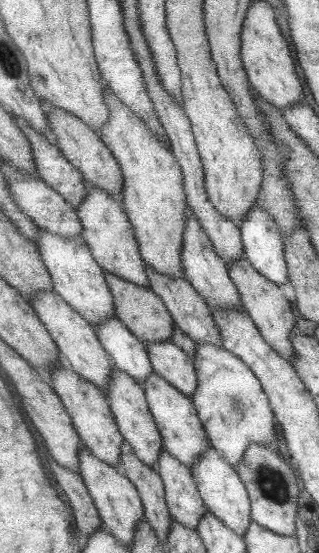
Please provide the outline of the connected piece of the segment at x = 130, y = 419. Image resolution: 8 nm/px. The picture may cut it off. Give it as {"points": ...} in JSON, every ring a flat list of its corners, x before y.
{"points":[[114,368,110,374,110,380,108,380,105,396,126,445,144,464,157,470,158,454,163,448,163,440,154,416,150,412,142,384,126,372]]}

